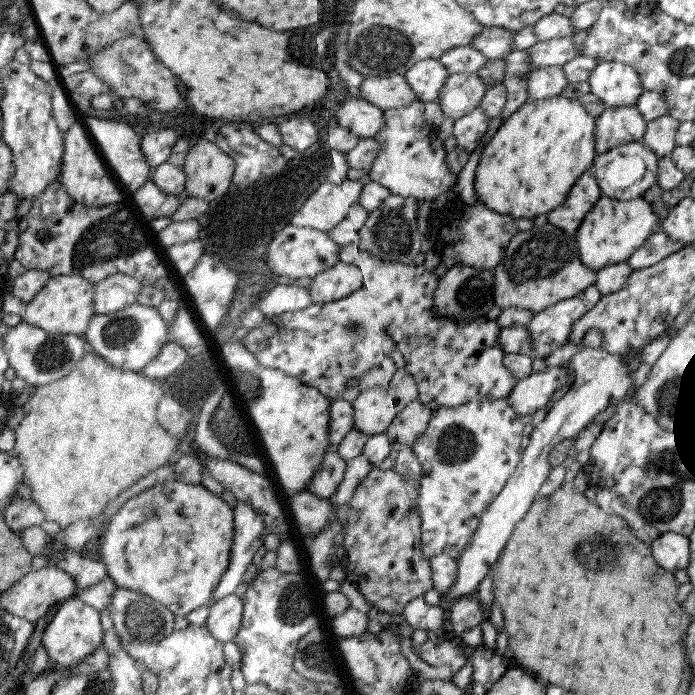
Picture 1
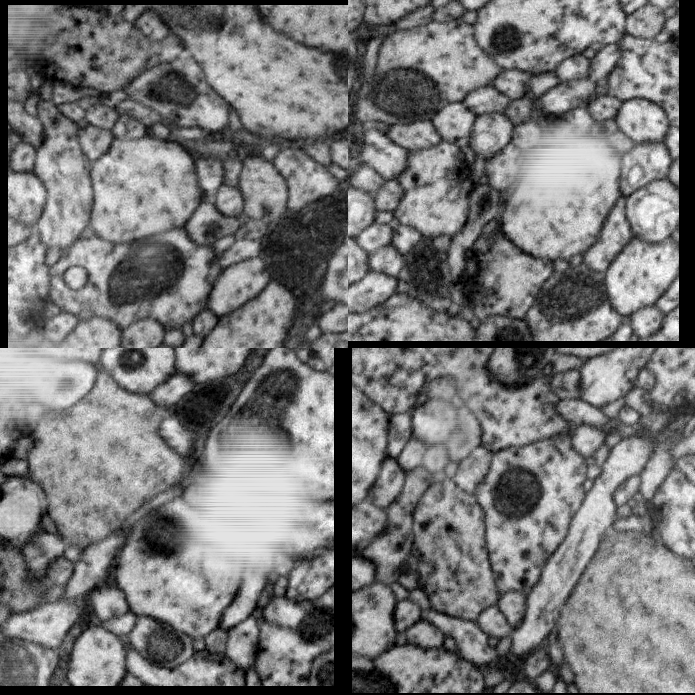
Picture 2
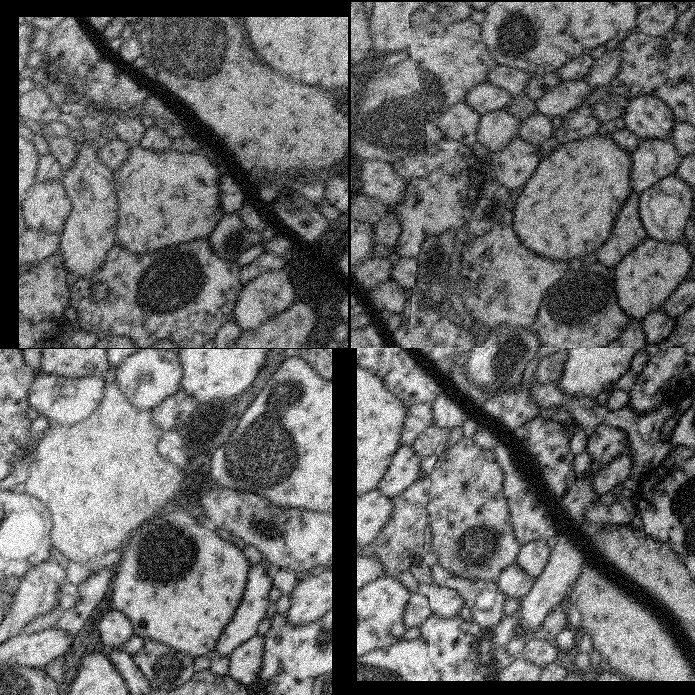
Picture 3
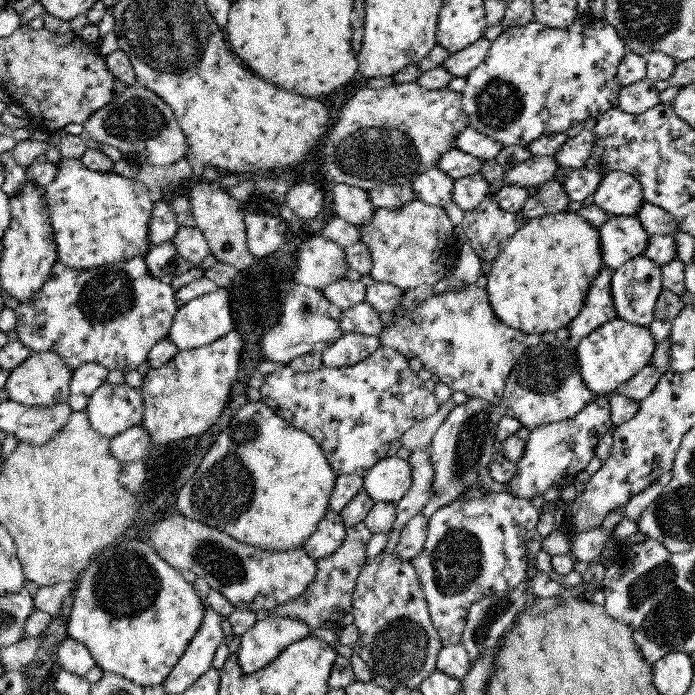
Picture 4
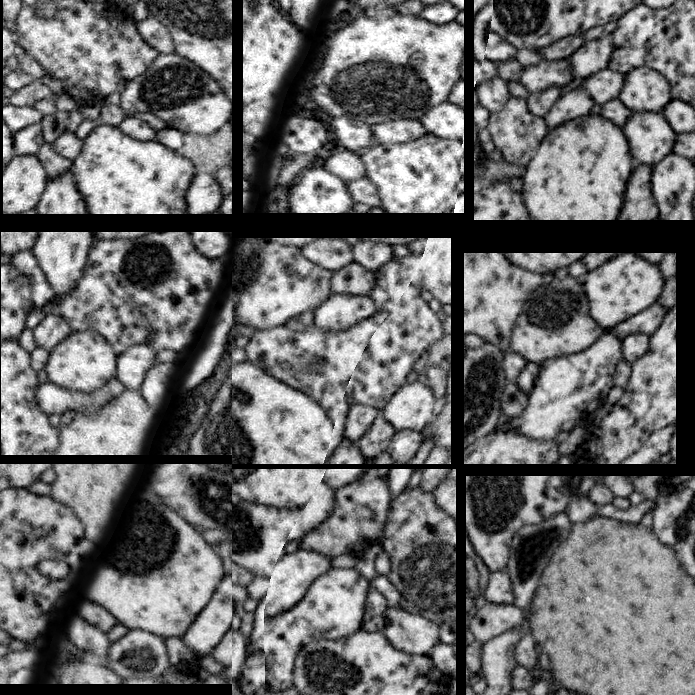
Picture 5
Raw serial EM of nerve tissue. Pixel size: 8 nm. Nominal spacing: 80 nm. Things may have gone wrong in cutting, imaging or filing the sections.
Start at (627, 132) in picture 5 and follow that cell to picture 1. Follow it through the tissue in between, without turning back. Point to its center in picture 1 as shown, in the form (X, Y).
(617, 126)

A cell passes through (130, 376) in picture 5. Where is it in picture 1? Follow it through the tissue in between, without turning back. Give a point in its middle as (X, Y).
(117, 293)

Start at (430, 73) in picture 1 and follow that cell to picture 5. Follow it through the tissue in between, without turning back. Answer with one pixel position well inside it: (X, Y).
(446, 121)

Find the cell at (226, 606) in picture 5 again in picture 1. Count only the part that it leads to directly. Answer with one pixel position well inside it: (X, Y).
(249, 533)

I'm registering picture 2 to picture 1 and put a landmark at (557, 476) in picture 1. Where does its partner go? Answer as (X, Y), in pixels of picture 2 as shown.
(624, 518)

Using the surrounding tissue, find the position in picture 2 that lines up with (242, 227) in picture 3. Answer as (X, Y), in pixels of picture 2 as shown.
(215, 213)

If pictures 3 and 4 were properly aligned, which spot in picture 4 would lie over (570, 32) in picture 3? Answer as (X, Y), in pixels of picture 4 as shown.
(555, 106)

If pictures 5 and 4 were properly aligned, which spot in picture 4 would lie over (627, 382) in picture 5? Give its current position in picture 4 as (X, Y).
(608, 450)

